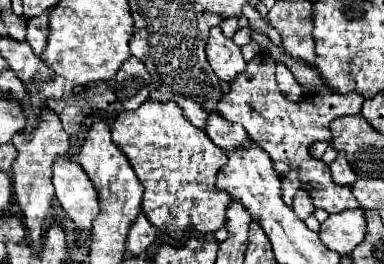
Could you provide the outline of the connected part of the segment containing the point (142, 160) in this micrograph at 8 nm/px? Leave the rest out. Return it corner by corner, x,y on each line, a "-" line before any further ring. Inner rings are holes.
146,100
138,110
120,112
116,122
112,124
112,140
122,148
128,156
136,176
144,184
144,198
142,198
142,212
146,218
156,224
164,234
174,240
182,240
188,228
198,232
216,232
226,224
226,210
232,198
216,188
216,174
228,162
224,150
216,148
212,140
208,140
206,132
196,128
184,112
174,102
154,102

